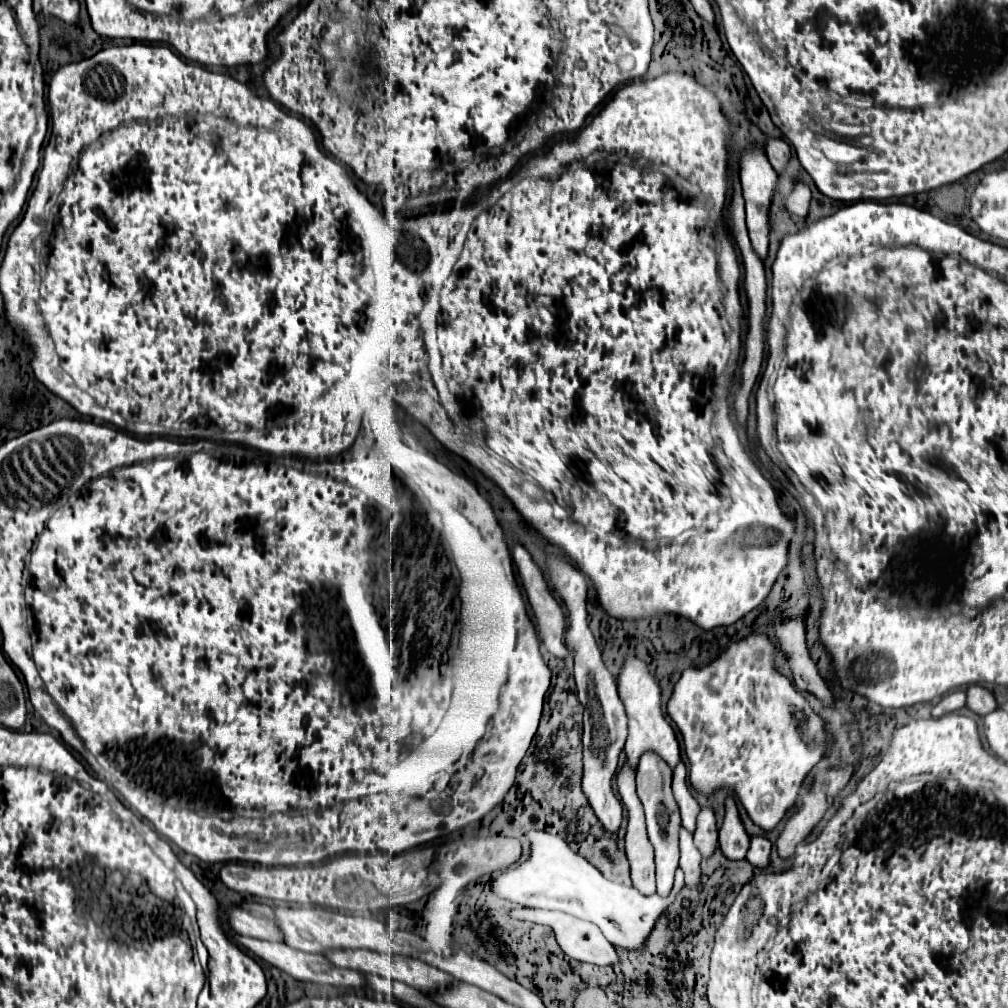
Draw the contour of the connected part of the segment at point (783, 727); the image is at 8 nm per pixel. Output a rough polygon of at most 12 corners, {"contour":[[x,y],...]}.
{"contour":[[765,634],[667,704],[701,794],[775,828],[829,740]]}

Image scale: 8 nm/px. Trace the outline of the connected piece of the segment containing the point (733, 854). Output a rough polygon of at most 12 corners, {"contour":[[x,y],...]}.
{"contour":[[725,800],[719,846],[729,860],[743,860],[749,848],[735,800]]}

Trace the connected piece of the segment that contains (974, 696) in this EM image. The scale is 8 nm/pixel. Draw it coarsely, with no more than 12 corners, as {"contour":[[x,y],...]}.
{"contour":[[967,688],[967,708],[975,714],[997,710],[987,688]]}

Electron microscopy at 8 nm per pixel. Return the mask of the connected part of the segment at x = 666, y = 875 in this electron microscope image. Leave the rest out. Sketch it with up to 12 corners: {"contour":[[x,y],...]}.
{"contour":[[655,752],[637,766],[637,796],[655,848],[657,894],[679,866],[671,768]]}

